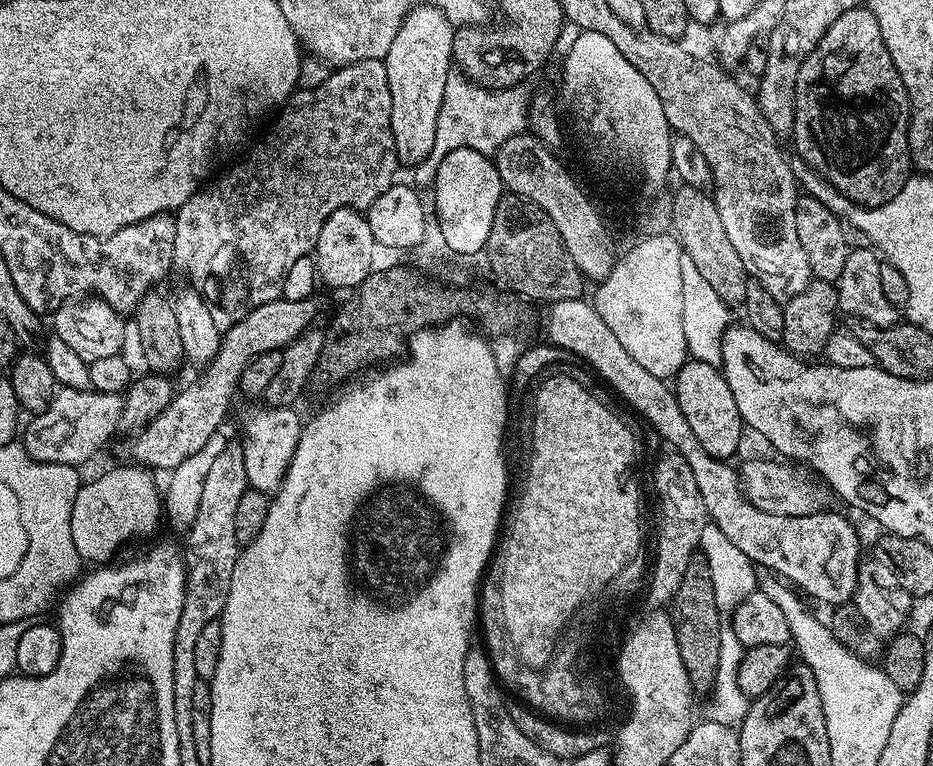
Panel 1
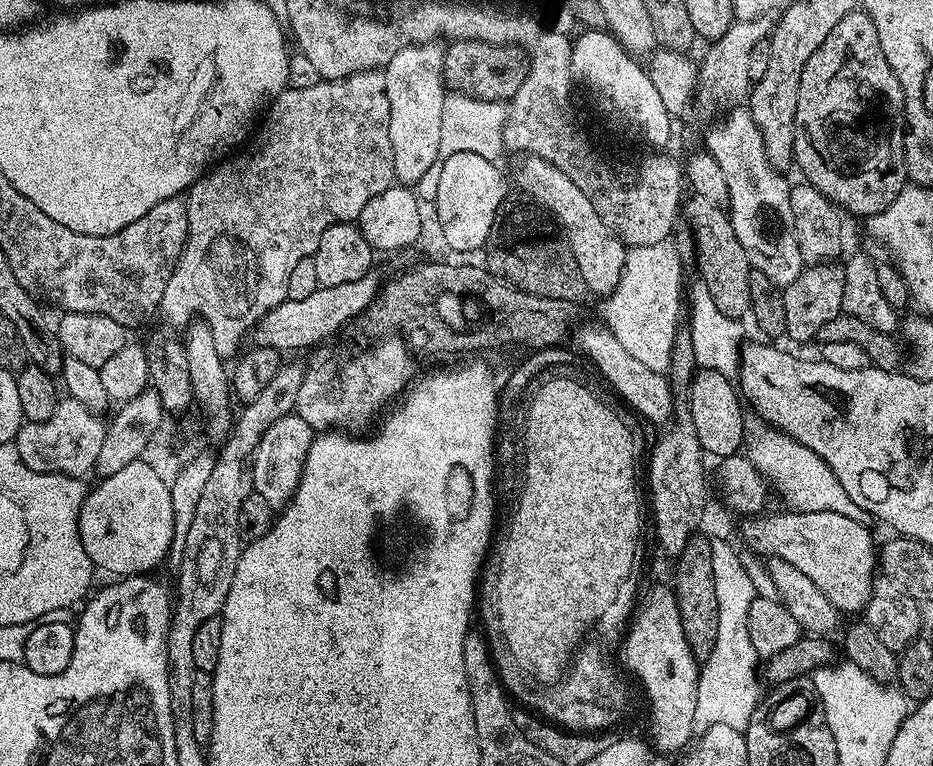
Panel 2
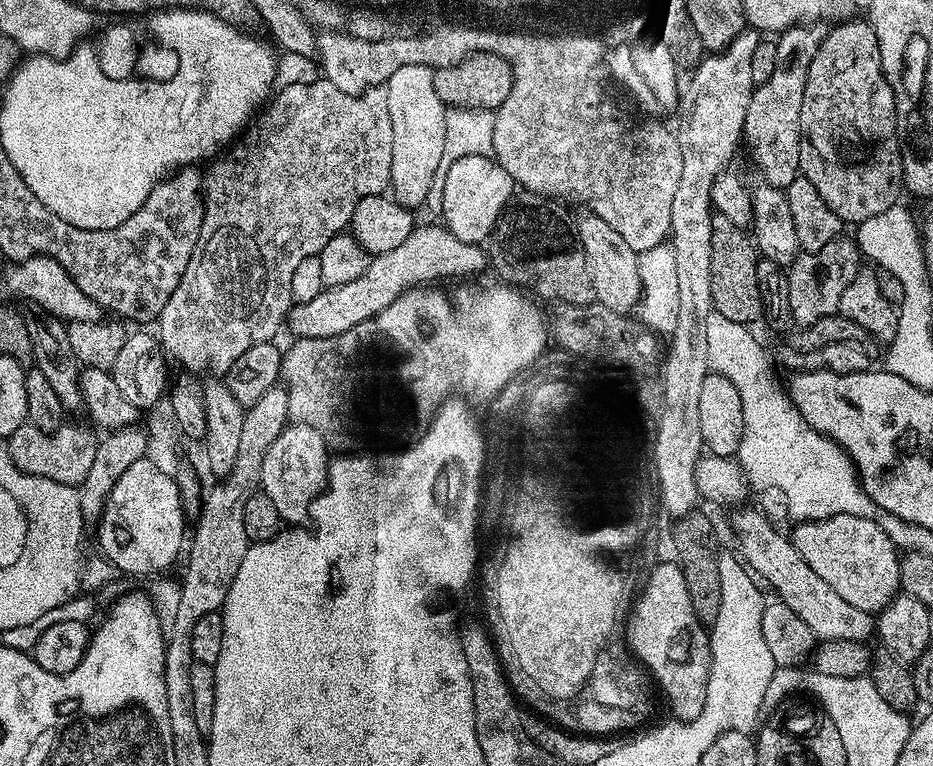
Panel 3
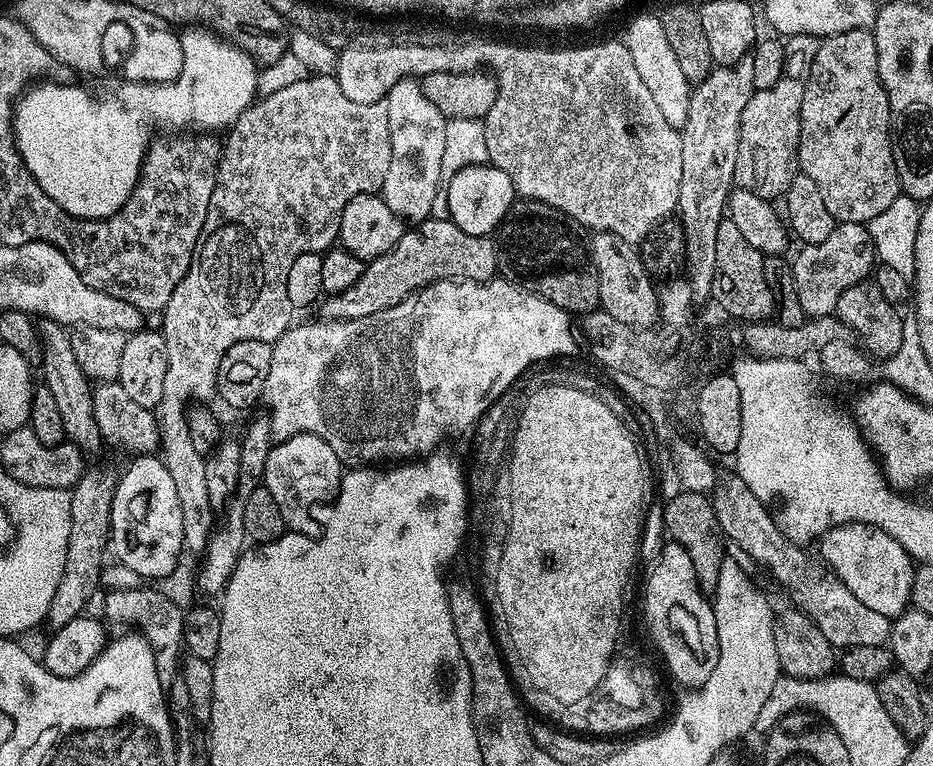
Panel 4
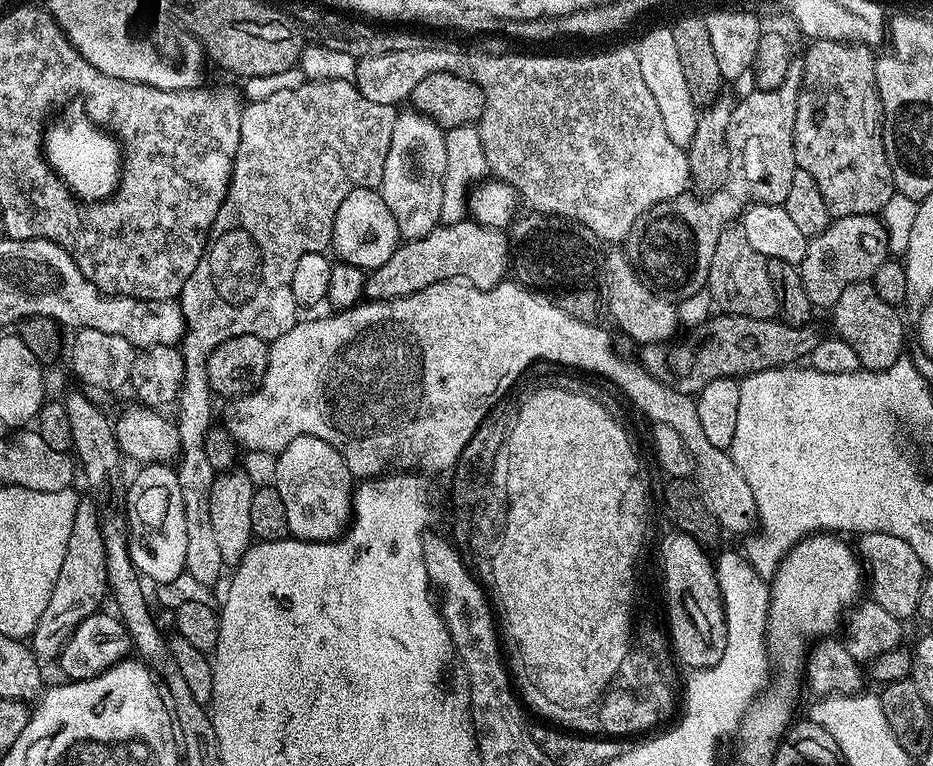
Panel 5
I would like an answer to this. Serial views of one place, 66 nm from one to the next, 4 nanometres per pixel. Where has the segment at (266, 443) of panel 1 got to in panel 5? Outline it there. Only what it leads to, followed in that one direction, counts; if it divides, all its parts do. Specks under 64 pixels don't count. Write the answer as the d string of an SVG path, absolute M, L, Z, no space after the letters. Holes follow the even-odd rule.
M300 435L275 457L272 486L278 490L279 498L286 511L289 533L298 540L312 543L331 543L347 531L352 517L352 494L355 481L345 459L324 439Z

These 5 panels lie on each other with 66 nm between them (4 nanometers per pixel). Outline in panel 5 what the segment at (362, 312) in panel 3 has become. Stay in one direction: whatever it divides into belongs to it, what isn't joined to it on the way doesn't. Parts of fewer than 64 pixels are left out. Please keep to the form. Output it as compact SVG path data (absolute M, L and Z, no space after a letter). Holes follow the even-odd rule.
M465 218L456 224L440 224L430 230L430 234L416 240L404 240L382 266L368 272L364 294L369 301L397 300L443 280L459 280L476 288L493 288L502 283L509 268L507 235L499 228L487 228Z

